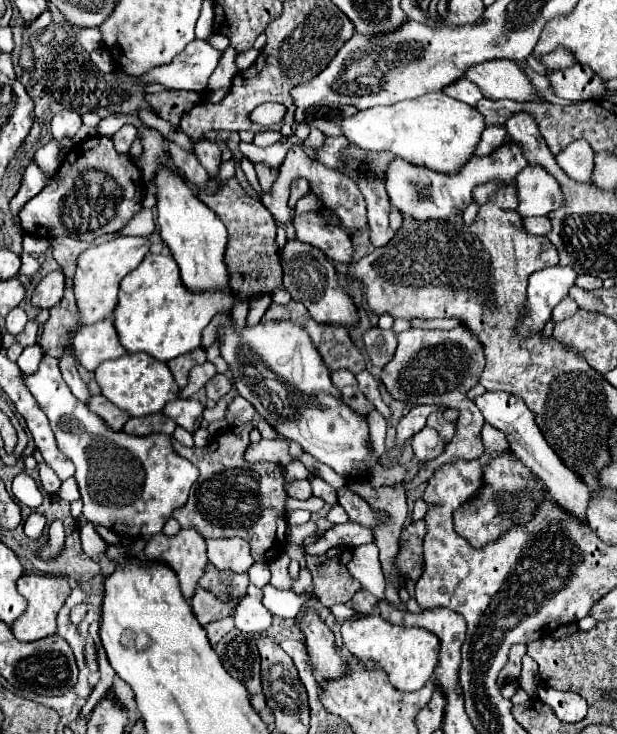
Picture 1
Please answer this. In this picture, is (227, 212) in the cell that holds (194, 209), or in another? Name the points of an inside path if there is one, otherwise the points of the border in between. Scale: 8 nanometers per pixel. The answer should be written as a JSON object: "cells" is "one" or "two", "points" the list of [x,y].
{"cells":"two","points":[[198,196],[211,211],[215,212],[215,215],[221,219],[223,225],[227,228],[228,243],[224,260],[229,270],[232,292]]}

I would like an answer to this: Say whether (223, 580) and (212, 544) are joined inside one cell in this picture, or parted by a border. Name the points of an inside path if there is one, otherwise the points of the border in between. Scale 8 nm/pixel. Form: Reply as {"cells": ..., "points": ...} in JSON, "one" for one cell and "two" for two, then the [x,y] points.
{"cells":"two","points":[[208,562],[211,562],[217,569],[220,570],[229,570],[233,571],[233,573],[240,574],[248,572]]}

